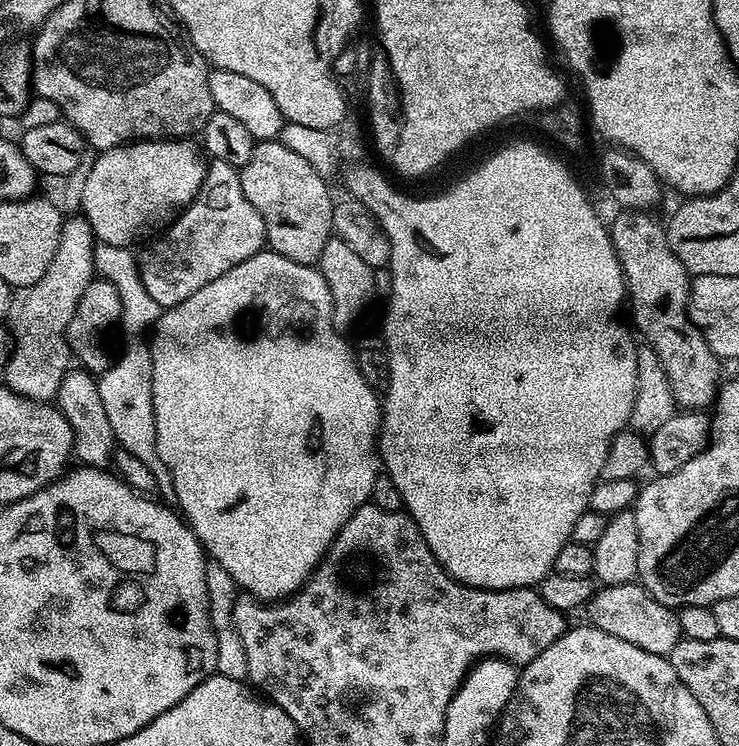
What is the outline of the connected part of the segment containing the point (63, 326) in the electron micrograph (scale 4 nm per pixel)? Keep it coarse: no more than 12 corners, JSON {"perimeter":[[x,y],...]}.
{"perimeter":[[68,216],[18,300],[3,383],[51,401],[70,370],[68,327],[98,243]]}

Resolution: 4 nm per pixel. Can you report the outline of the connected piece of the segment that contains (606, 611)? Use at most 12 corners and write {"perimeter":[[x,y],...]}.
{"perimeter":[[639,582],[597,587],[587,623],[667,656],[682,639],[677,609]]}

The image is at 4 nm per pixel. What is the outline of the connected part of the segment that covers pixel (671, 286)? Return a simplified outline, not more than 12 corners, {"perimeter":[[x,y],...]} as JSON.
{"perimeter":[[651,211],[610,220],[635,331],[677,405],[707,409],[722,361],[688,316],[693,277]]}

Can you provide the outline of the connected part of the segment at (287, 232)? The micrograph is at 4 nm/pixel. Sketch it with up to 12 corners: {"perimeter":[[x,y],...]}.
{"perimeter":[[279,139],[239,169],[266,244],[319,265],[329,181]]}

